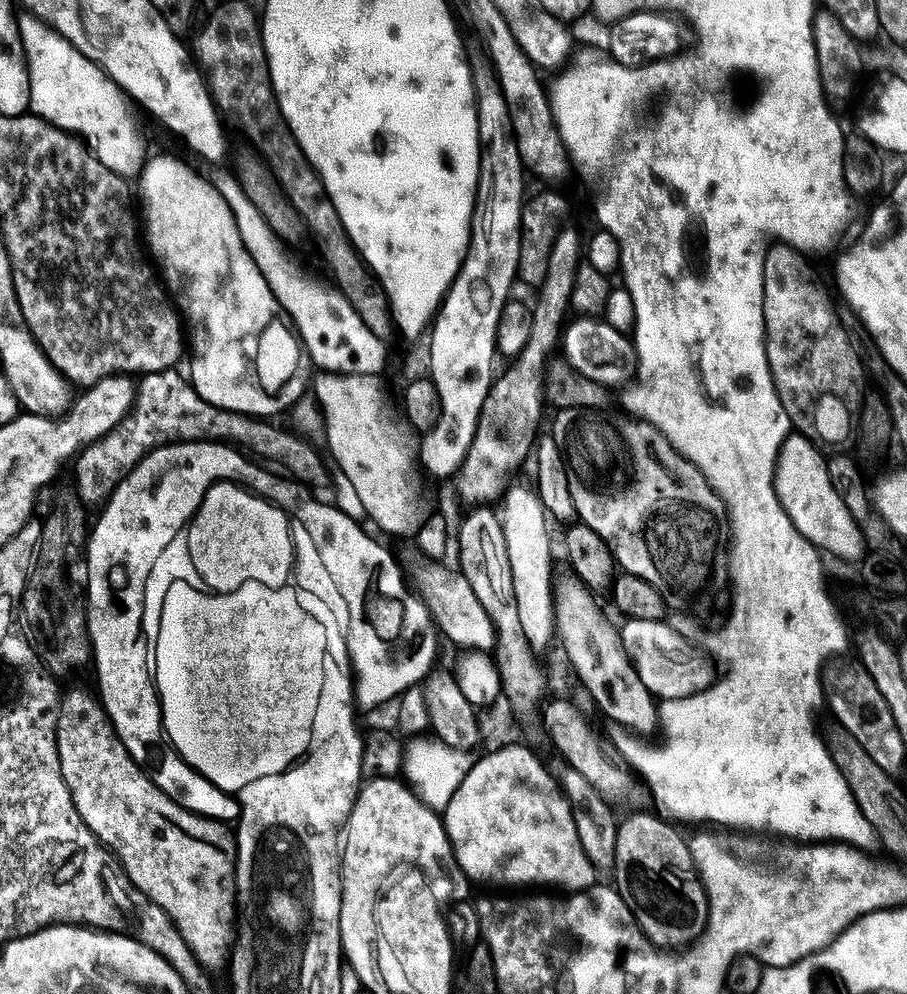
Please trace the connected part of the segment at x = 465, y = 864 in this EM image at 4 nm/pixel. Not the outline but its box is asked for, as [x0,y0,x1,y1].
[442,742,598,894]

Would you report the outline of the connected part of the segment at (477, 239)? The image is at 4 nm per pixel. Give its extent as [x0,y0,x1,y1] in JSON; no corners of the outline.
[418,67,526,476]

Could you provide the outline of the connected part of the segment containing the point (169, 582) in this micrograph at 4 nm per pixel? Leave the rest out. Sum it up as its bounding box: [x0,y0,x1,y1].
[138,499,230,630]

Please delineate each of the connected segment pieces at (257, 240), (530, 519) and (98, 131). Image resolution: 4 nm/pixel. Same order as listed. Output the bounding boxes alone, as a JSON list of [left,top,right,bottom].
[[211,166,385,376],[498,483,556,653],[18,14,146,178]]

